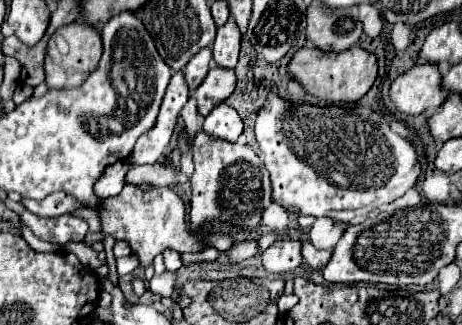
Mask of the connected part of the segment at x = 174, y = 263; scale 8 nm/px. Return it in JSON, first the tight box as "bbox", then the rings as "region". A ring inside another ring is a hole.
{"bbox":[162,249,182,270],"region":[[[166,249],[162,252],[162,256],[164,256],[164,266],[166,266],[166,270],[178,270],[180,266],[182,266],[182,262],[180,262],[180,254],[176,252],[176,250]]]}

